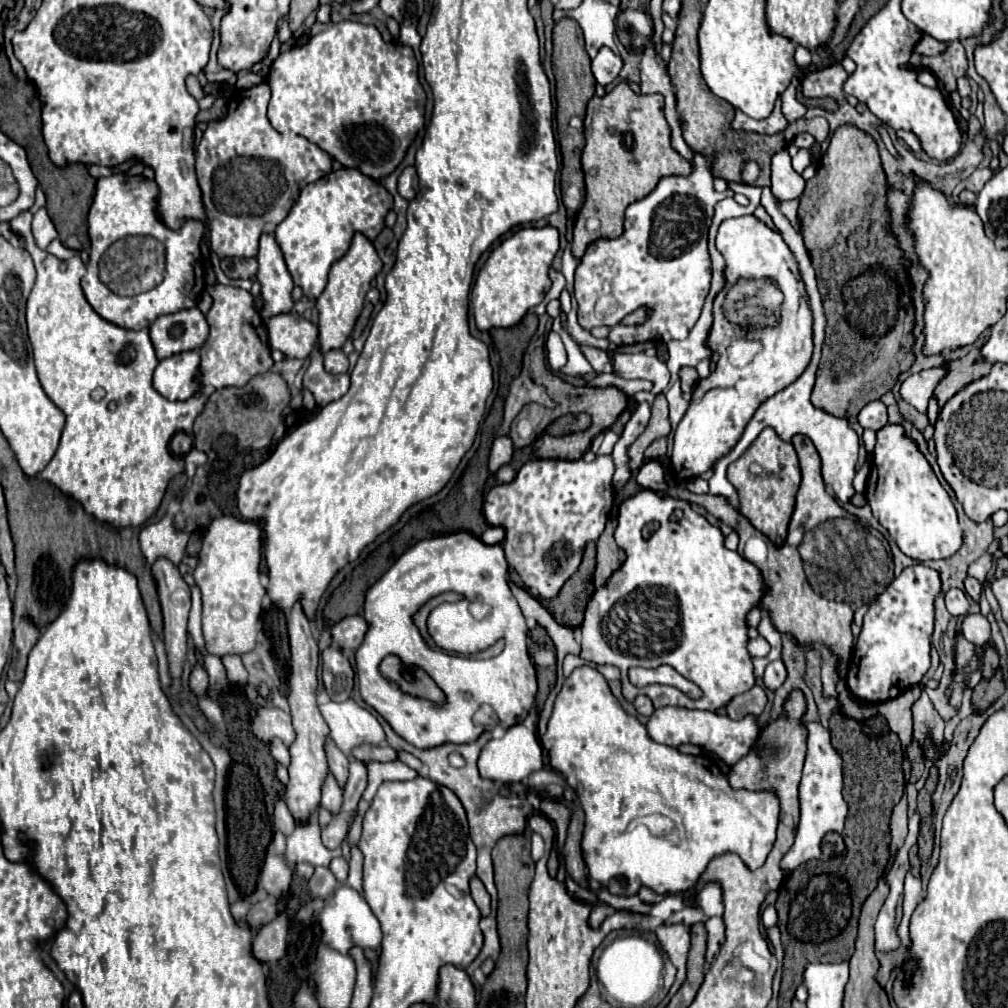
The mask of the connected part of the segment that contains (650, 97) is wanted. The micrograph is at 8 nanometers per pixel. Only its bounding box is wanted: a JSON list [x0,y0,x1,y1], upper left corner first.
[571,84,691,258]

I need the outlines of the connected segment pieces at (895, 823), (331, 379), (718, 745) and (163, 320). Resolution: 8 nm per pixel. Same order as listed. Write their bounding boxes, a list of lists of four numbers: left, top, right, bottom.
[[889,796,907,850],[303,346,349,406],[647,708,759,766],[151,308,209,358]]

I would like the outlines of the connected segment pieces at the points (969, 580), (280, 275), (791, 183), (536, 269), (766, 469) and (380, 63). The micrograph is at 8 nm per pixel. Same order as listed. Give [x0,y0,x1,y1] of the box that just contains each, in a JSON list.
[[965,576,983,600],[257,236,293,318],[771,148,805,202],[470,226,559,330],[727,428,801,548],[267,20,427,180]]

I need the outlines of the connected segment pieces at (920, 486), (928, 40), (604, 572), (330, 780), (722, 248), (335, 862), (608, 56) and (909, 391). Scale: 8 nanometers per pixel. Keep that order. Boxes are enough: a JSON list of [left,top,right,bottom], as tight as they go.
[[865,424,961,562],[914,34,947,56],[593,516,625,588],[321,772,343,814],[671,216,813,480],[329,858,349,882],[593,48,621,86],[901,368,945,414]]

